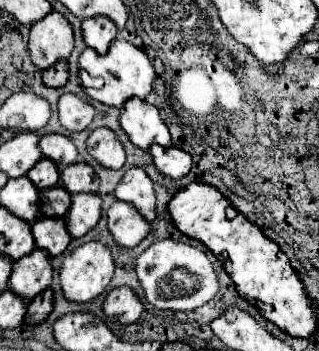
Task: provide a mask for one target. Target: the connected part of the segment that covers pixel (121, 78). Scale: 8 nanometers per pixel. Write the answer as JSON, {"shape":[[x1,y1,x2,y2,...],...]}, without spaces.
{"shape":[[115,40,111,42,107,54,95,54,95,50,91,48,85,48,81,58,79,58,79,66,85,68,91,76,101,76,105,80,103,88,87,88,87,96,93,98,93,100,99,100,103,104,109,104,109,106,123,106,131,96,137,96,141,100,145,100,151,92,153,92,153,80,155,80,155,68,153,68,153,62,149,60,149,56,129,44,127,40]]}

